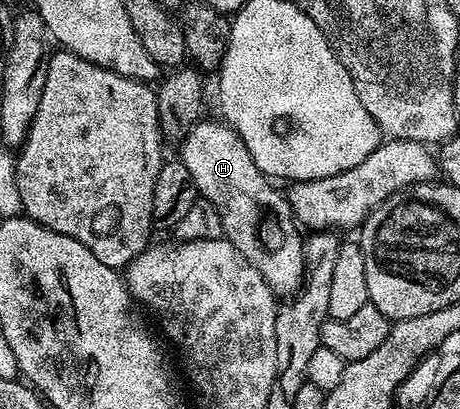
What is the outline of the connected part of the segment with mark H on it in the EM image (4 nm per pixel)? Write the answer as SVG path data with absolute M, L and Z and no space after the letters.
M202 119L189 128L179 145L179 160L191 171L198 194L219 211L224 240L231 242L252 263L278 298L288 298L301 288L305 279L302 230L291 211L288 196L282 190L280 193L273 186L276 184L255 167L255 159L251 159L251 151L247 151L239 134L228 123L217 121Z

